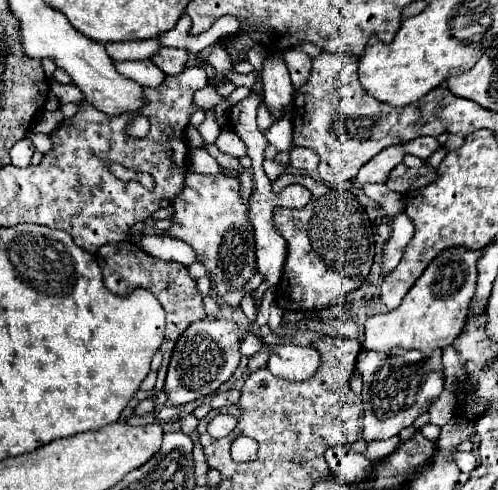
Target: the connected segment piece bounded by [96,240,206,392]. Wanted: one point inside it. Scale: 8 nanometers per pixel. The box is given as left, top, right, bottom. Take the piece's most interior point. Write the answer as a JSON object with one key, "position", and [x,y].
{"position":[125,267]}

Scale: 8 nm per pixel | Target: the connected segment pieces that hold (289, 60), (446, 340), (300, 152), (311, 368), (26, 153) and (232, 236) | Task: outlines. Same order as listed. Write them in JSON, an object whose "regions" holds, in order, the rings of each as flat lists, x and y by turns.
{"regions":[[[296,46,296,48,290,48,284,52,284,60,286,60,288,70,290,70,292,86,298,90,302,84,306,84,306,80,310,76,312,58,308,54,304,54,300,46]],[[468,248,444,250,438,260,432,260,396,310,366,320,364,348,376,352,388,352,392,348,420,350,424,358,430,358,436,350,444,352,466,324,468,306,476,290,476,262,480,254,482,250,472,252]],[[294,148,290,150,290,166,312,172,318,168,318,154,308,148]],[[270,346,270,358,266,368,284,380,300,382,314,376,320,366,320,356,312,346]],[[26,138,18,141,10,149,11,164,15,167,24,168,31,164,31,158,35,148,32,142]],[[186,172,184,188,172,198,172,208,172,226,164,232,164,236,190,244,196,252,196,260,208,270,214,292,230,308,240,308,244,284,256,272,256,250,252,222,248,216,250,206,240,194,238,176,230,172,220,172,216,176]]]}

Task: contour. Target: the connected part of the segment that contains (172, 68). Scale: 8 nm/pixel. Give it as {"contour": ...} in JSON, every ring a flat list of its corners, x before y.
{"contour":[[160,48,152,58,150,58,164,74,178,74,186,68,188,62,188,52,180,48]]}

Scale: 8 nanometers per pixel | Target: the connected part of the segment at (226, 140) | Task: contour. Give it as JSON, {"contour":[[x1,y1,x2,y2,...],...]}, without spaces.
{"contour":[[222,128,220,136,216,138,216,148,224,154,230,154,234,158,242,158,246,156,246,146,244,142,236,136,236,132,232,132,232,128]]}

